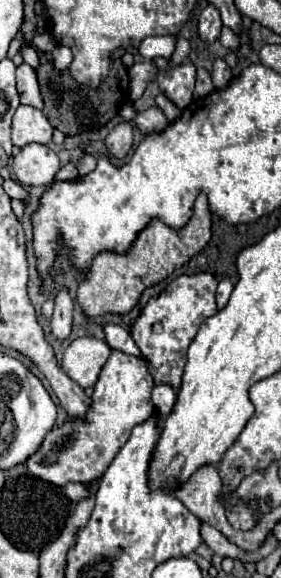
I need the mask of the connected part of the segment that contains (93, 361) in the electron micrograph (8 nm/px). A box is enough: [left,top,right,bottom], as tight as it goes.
[61,336,111,388]

